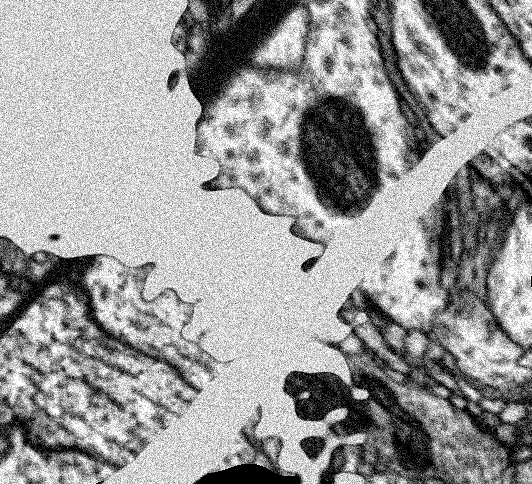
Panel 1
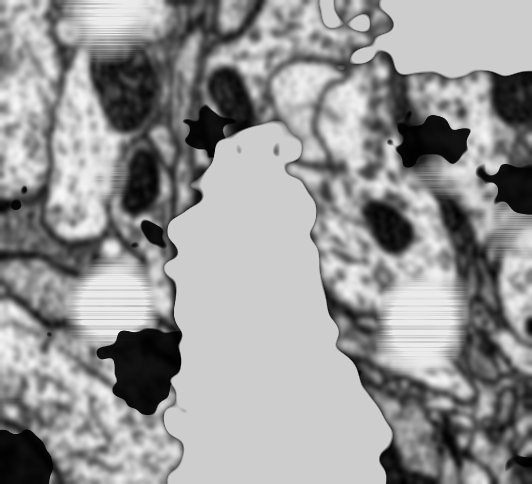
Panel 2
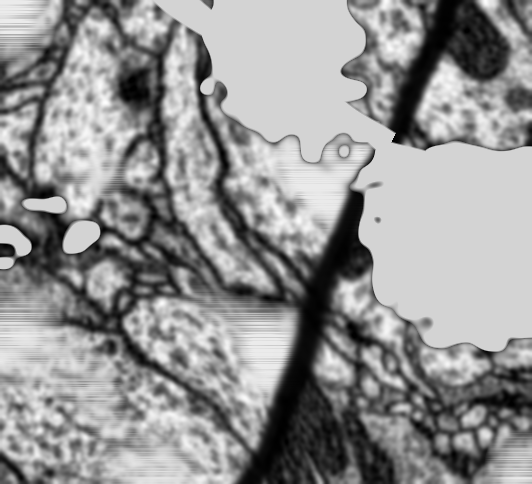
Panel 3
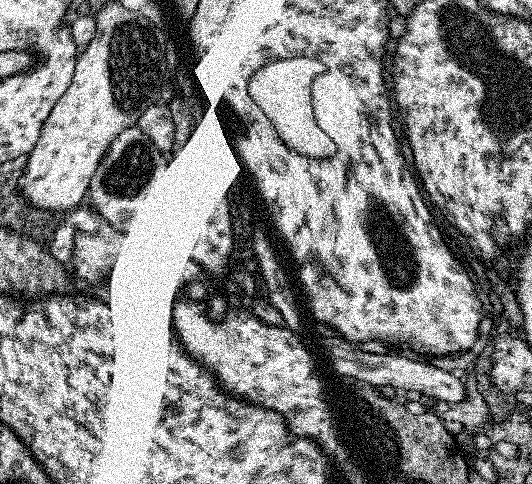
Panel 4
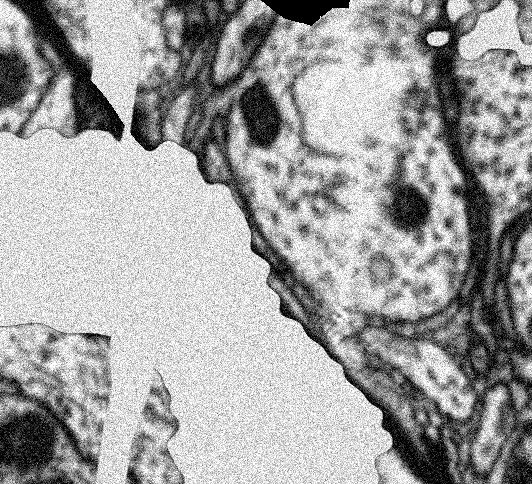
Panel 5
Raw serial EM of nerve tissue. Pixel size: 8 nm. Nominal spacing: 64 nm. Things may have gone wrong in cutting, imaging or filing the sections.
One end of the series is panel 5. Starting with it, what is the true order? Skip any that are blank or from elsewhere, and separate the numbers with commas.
5, 2, 4, 3, 1

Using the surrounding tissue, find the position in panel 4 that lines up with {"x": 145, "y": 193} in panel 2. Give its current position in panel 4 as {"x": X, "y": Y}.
{"x": 136, "y": 175}

